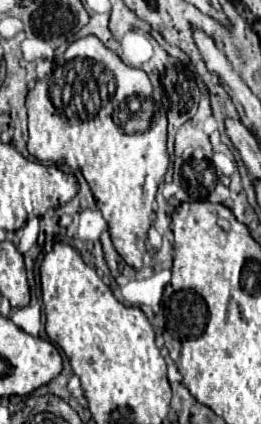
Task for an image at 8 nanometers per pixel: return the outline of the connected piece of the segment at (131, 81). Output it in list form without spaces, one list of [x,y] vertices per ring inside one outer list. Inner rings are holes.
[[[95,35],[73,41],[63,57],[55,59],[53,73],[39,79],[27,93],[29,141],[27,149],[39,161],[67,163],[87,179],[97,207],[101,209],[113,245],[127,265],[141,269],[147,231],[153,223],[153,203],[159,183],[169,167],[167,153],[167,111],[153,101],[153,87],[145,71],[125,65],[117,53],[107,49]]]

